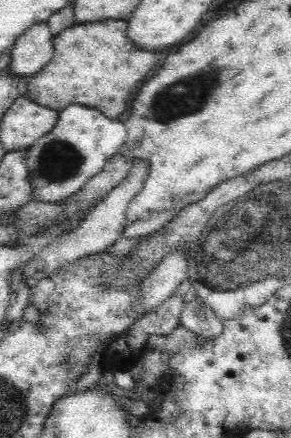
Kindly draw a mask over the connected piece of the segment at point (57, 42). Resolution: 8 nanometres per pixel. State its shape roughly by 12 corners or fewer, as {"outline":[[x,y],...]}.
{"outline":[[127,19],[74,23],[28,98],[118,117],[156,67]]}

